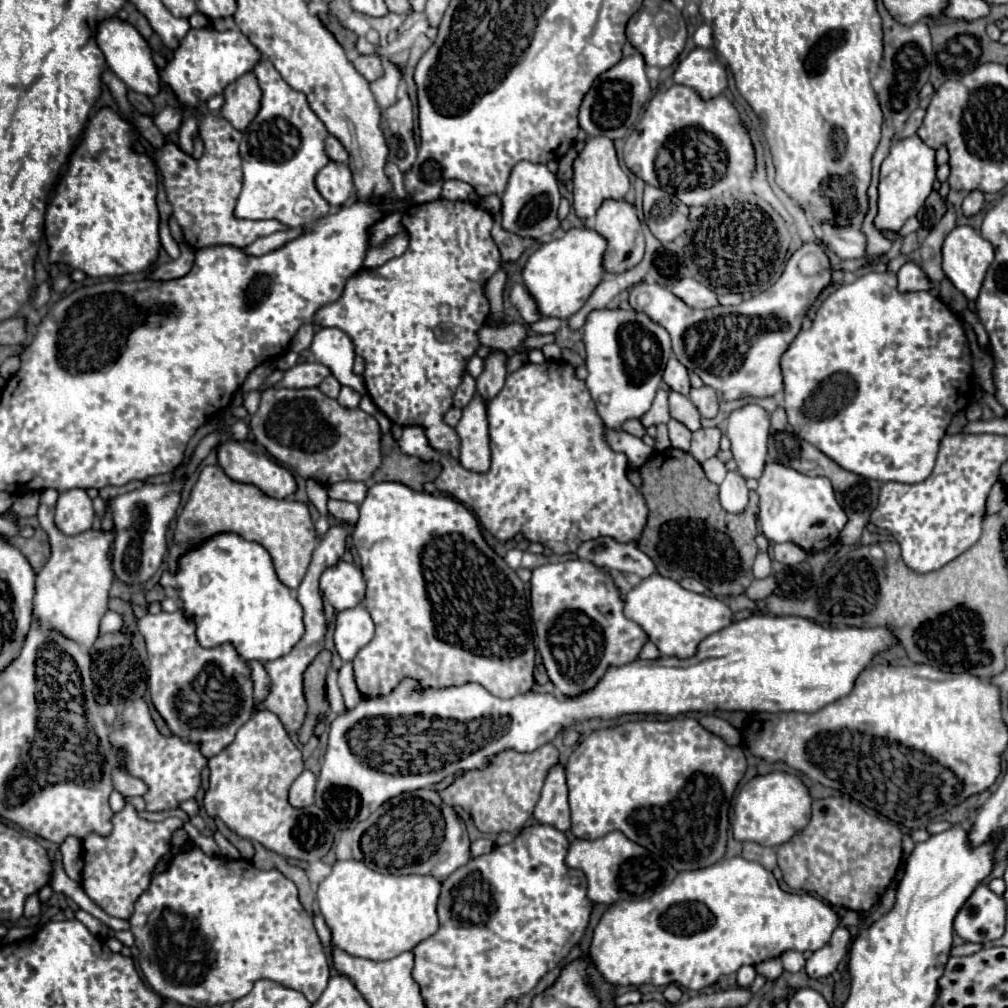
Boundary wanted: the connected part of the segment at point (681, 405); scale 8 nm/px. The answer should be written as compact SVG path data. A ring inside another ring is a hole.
M670 392L668 406L670 406L670 416L674 420L682 422L692 432L700 428L700 412L698 412L698 408L694 408L694 404L690 402L688 396L682 396L678 392Z

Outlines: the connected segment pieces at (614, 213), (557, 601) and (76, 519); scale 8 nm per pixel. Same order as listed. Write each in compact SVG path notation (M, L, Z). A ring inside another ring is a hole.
M606 200L596 214L596 232L602 234L608 242L606 252L602 256L602 268L606 272L614 272L614 274L622 274L628 272L630 268L634 268L642 256L644 256L644 236L640 230L640 220L636 216L634 206L630 206L624 200Z
M564 560L534 568L530 584L536 648L550 680L564 696L574 696L598 684L610 664L628 664L638 658L646 634L622 616L622 598L610 572L584 560Z
M70 490L60 494L54 514L54 526L60 532L76 536L90 530L92 522L94 522L94 510L86 490Z

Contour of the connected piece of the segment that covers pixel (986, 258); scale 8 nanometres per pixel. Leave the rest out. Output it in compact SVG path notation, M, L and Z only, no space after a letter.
M956 226L944 240L942 246L942 270L950 278L950 282L968 298L976 300L982 288L982 280L986 276L988 266L994 260L994 248L988 240L984 240L972 226Z

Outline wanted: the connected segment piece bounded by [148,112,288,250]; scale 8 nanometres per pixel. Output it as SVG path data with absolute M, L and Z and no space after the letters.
M208 112L202 118L202 140L204 140L204 154L200 158L188 156L186 152L182 152L178 148L178 144L172 144L172 142L166 142L162 148L152 148L148 152L148 156L154 160L160 176L162 176L162 186L166 190L168 202L172 204L174 218L182 230L184 242L196 250L208 248L208 246L218 246L218 244L246 248L260 236L274 234L278 230L288 230L288 226L284 226L278 220L240 220L232 212L232 202L236 202L238 192L240 192L240 190L236 190L236 194L234 194L234 188L242 186L242 166L240 166L240 154L238 154L242 132L232 128L232 124L228 120L222 120L222 116L218 116L216 112Z

